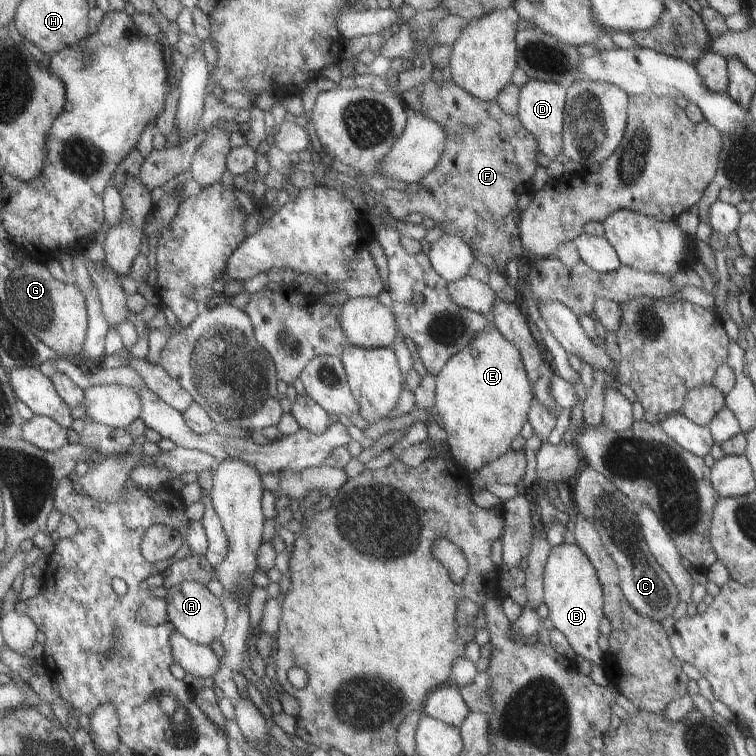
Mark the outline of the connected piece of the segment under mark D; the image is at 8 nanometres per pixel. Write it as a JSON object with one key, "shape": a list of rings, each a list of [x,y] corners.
{"shape":[[[528,79],[520,88],[517,116],[523,126],[535,136],[538,148],[551,161],[562,152],[562,128],[566,108],[567,88],[555,82]]]}

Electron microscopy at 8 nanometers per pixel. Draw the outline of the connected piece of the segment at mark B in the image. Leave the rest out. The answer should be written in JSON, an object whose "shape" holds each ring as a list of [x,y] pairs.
{"shape":[[[562,542],[552,547],[543,570],[543,604],[548,610],[547,625],[560,631],[575,654],[598,667],[604,665],[605,654],[598,647],[598,627],[605,617],[604,596],[596,570],[580,546]]]}

